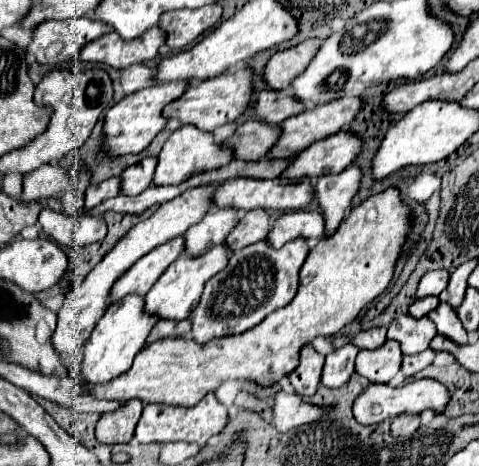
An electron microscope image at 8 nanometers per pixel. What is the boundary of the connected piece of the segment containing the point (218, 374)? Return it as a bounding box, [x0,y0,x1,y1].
[89,188,409,406]

